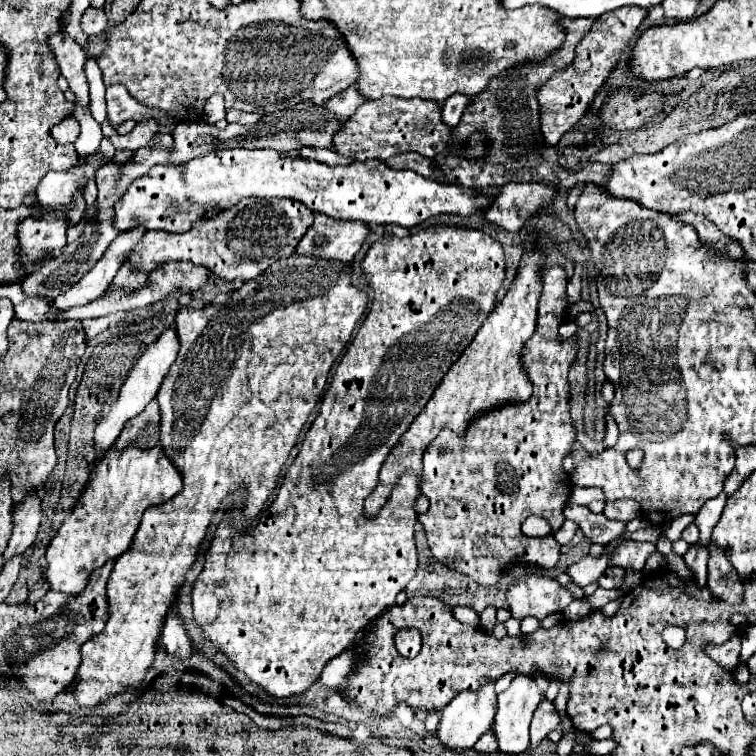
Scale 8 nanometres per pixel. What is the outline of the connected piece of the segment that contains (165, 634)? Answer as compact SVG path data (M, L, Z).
M174 609L168 611L162 627L162 645L174 657L188 657L192 651L192 643L186 635L186 627Z

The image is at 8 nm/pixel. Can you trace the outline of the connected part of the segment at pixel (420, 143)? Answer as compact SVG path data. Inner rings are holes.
M388 95L378 101L362 103L362 107L358 107L358 111L334 135L334 147L340 155L352 157L354 161L388 159L410 151L434 159L434 155L446 155L446 151L450 151L450 139L452 129L442 123L438 101L394 99Z

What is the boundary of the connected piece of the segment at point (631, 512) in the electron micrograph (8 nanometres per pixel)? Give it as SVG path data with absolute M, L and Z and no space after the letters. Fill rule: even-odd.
M618 499L614 503L606 503L604 515L608 519L632 521L632 519L636 519L640 515L640 507L638 507L638 503L634 503L634 499Z

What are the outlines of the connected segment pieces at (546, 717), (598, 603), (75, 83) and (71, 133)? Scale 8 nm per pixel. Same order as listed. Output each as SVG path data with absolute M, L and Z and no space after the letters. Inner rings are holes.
M544 699L544 703L538 705L538 709L532 717L532 725L530 725L532 747L536 747L554 729L554 713L546 713L546 711L558 711L558 709L548 699Z
M598 587L590 597L588 597L588 601L590 601L590 605L592 607L596 607L596 609L602 609L608 601L612 601L612 599L618 599L622 595L622 591L620 589L614 589L614 591L606 591L606 589L602 589L602 587Z
M60 31L58 35L50 37L50 49L56 53L58 59L58 67L62 71L62 75L66 77L70 89L74 91L76 99L82 105L88 105L88 81L84 75L84 61L86 55L82 51L82 47L66 33Z
M70 115L70 117L62 119L62 123L54 125L50 133L58 143L74 143L78 137L78 121Z

